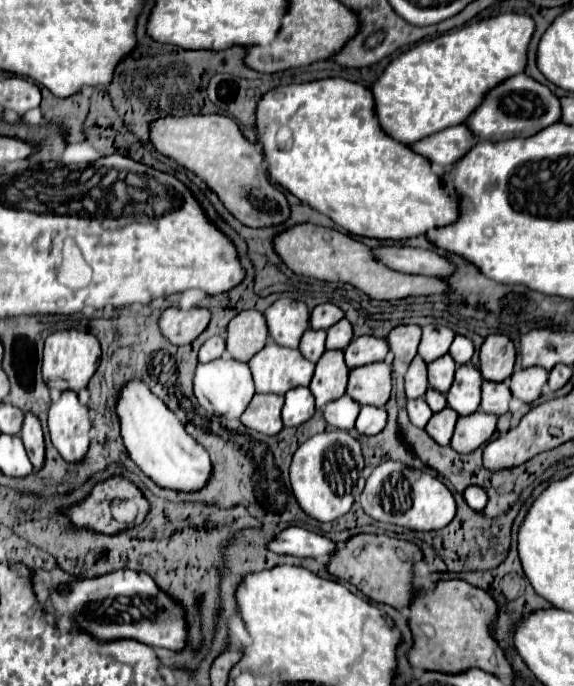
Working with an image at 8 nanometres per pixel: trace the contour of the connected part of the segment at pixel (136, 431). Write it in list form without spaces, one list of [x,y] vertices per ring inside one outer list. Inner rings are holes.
[[[141,379],[125,383],[117,397],[117,417],[121,421],[121,439],[133,463],[159,487],[195,493],[209,485],[213,465],[207,449],[197,443],[177,419],[177,415],[149,389]]]

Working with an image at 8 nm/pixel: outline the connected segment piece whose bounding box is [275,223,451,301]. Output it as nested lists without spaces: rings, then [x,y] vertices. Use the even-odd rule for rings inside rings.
[[[311,223],[295,225],[289,231],[275,237],[275,251],[281,255],[281,259],[287,263],[289,269],[293,269],[297,275],[313,277],[319,281],[343,281],[349,283],[363,293],[367,293],[371,299],[377,301],[395,301],[405,297],[417,297],[417,295],[445,295],[451,293],[451,287],[445,279],[437,277],[425,277],[425,275],[407,275],[401,271],[393,271],[381,261],[377,261],[373,249],[369,249],[365,243],[349,237],[343,231],[317,227]]]

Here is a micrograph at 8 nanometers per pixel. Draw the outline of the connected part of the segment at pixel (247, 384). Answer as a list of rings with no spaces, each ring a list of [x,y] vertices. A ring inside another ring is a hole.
[[[221,357],[209,363],[199,363],[193,387],[195,387],[195,397],[199,399],[203,409],[207,409],[209,413],[227,417],[227,419],[239,419],[255,395],[255,385],[253,385],[249,365],[235,361],[231,357]]]

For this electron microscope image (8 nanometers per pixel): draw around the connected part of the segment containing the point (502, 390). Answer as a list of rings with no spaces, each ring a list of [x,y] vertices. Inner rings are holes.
[[[485,381],[483,399],[481,399],[481,409],[485,413],[505,415],[509,411],[509,401],[511,401],[511,389],[505,381],[503,383]]]

